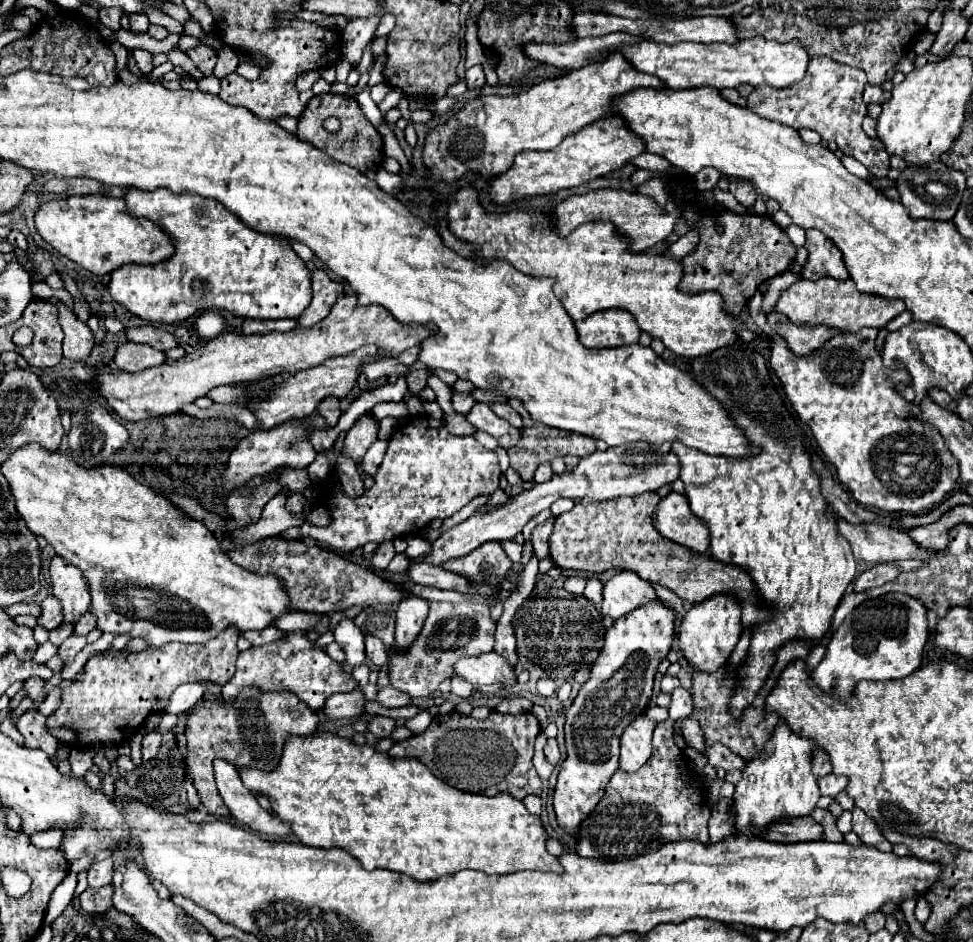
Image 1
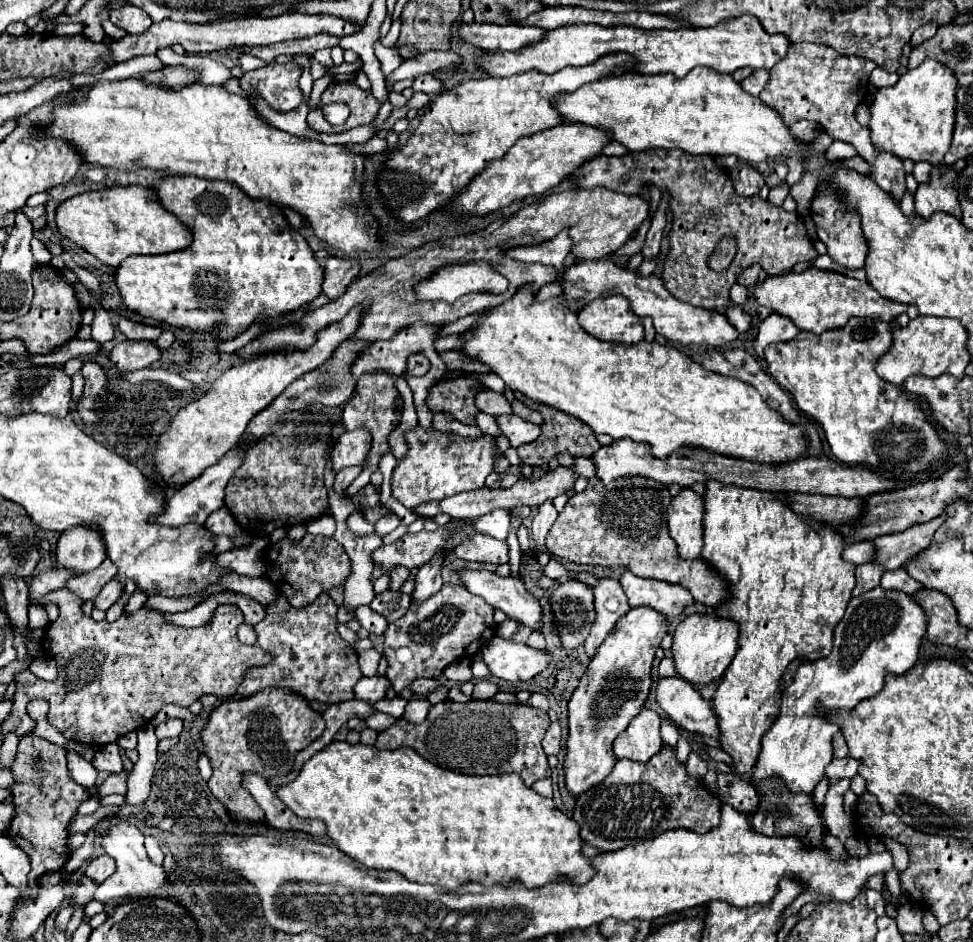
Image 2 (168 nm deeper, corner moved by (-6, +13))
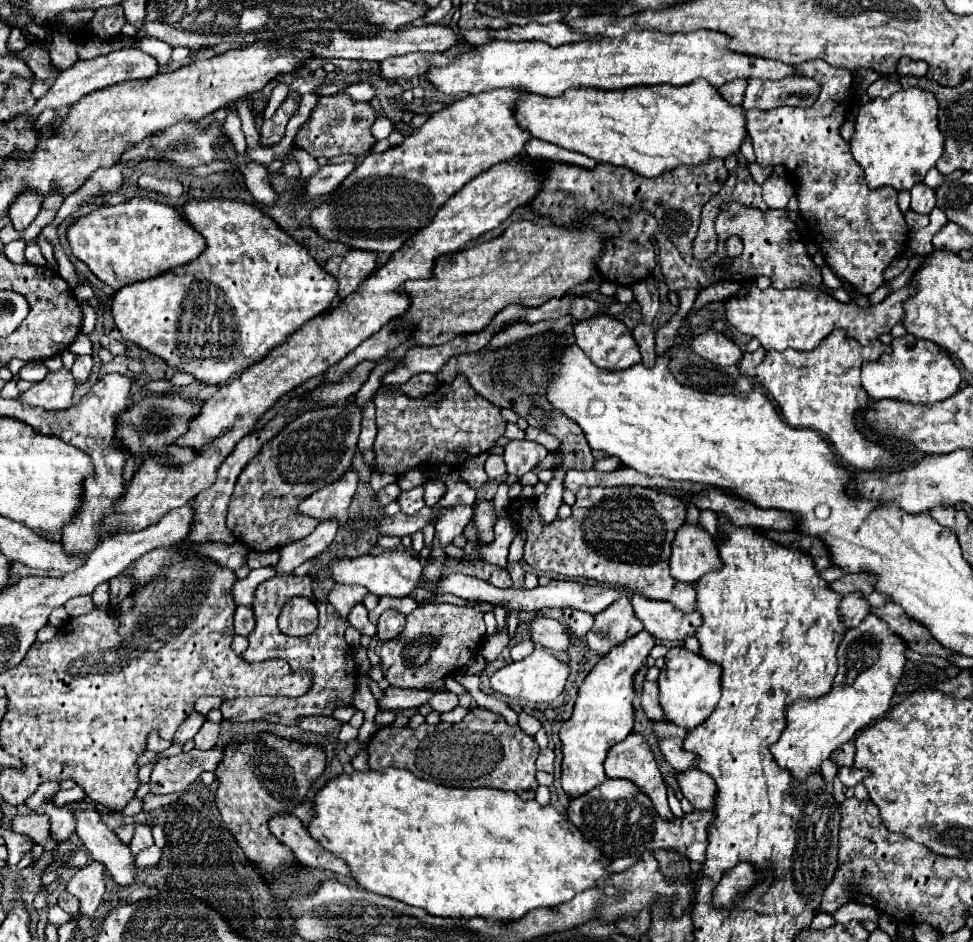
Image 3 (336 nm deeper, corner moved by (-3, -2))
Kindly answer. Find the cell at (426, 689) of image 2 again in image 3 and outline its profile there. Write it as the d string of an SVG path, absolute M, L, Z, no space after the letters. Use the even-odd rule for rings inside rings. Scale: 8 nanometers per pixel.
M434 692L432 698L428 700L428 704L436 710L436 712L448 712L452 708L458 706L458 696L452 692Z

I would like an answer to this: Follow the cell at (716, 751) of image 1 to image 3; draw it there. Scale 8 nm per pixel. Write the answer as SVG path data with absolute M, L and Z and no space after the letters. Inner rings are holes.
M644 682L644 694L642 694L642 708L646 712L646 716L654 722L664 722L664 724L670 724L668 718L664 716L662 712L662 706L658 702L658 696L660 696L660 690L658 690L658 684L656 682Z

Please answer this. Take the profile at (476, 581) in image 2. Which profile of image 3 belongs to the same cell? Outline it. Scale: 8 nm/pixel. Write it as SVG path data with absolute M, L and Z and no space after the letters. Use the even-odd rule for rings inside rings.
M538 616L532 624L528 624L528 636L534 644L552 648L552 650L566 650L568 634L566 628L552 618Z

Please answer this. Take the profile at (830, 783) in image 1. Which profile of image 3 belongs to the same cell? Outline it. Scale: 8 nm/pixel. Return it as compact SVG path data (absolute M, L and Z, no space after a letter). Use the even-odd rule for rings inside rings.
M842 768L842 770L838 772L838 778L840 778L840 782L842 782L846 788L856 786L856 784L862 782L866 776L868 776L868 772L856 770L856 768Z

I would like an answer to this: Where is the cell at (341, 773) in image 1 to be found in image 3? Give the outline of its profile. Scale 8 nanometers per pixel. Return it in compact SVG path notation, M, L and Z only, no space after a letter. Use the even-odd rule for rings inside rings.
M384 768L380 772L376 772L376 770L366 770L366 772L354 770L352 774L342 772L336 778L328 780L314 794L312 804L314 804L312 806L314 816L306 824L306 830L324 848L334 852L342 860L346 860L352 878L364 890L402 900L402 902L406 902L410 906L424 908L428 914L438 914L438 916L462 916L462 918L484 916L488 920L514 920L514 918L520 918L522 914L526 914L526 912L530 912L534 908L558 906L562 902L572 900L578 892L594 888L596 882L606 874L604 866L610 862L608 858L604 858L600 854L600 850L596 850L592 844L588 844L580 836L578 828L564 814L560 814L554 806L540 806L536 800L524 802L524 800L520 800L520 796L516 796L516 792L504 792L504 790L496 790L496 788L476 788L476 790L474 788L448 788L448 786L434 784L430 780L416 778L412 772L400 770L400 768Z

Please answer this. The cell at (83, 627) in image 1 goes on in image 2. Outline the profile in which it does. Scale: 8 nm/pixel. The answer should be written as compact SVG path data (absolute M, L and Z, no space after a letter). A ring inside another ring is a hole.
M109 581L109 583L101 589L101 593L97 595L97 599L95 599L95 607L99 607L99 609L109 609L119 597L121 597L119 581Z

